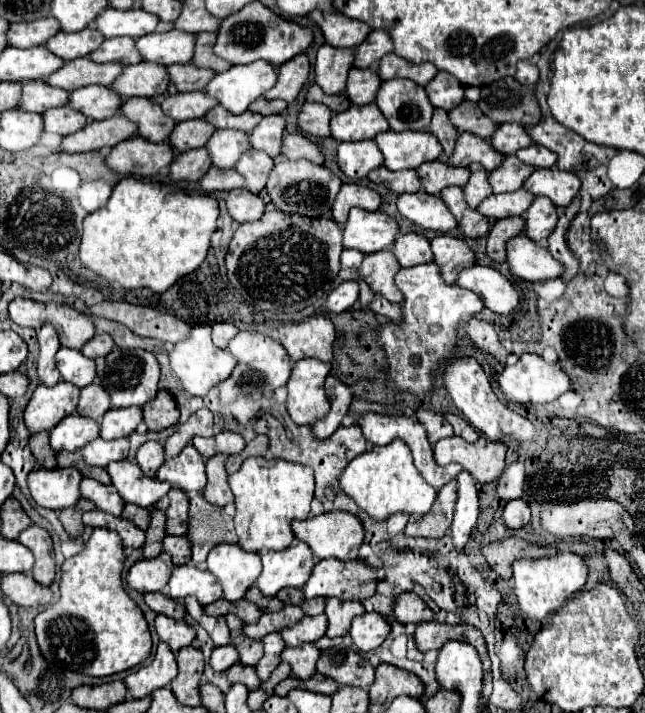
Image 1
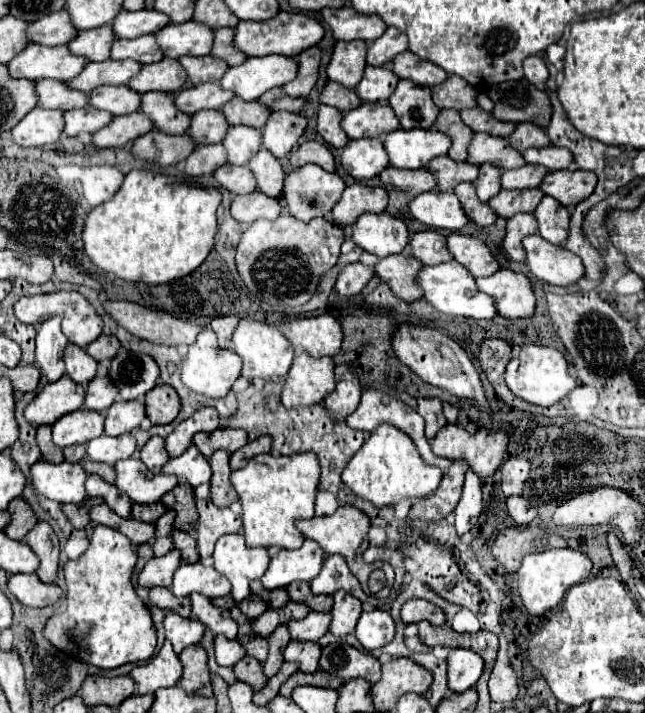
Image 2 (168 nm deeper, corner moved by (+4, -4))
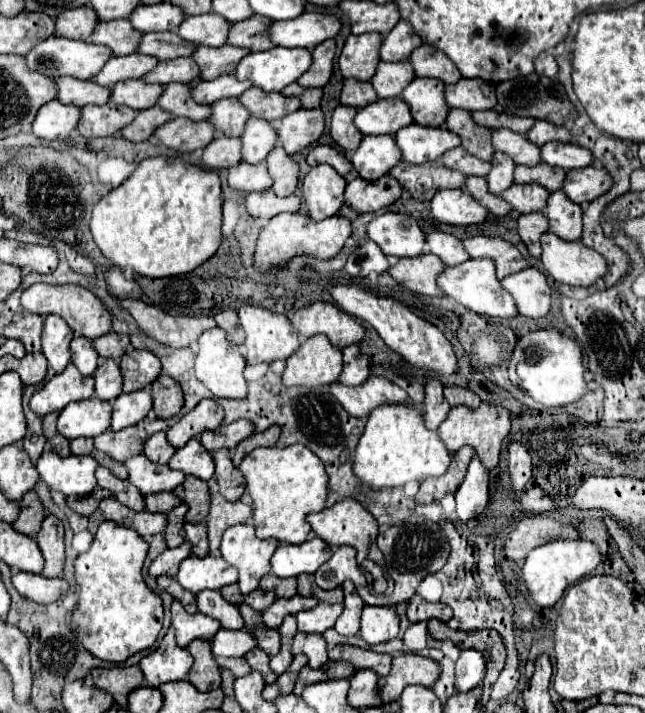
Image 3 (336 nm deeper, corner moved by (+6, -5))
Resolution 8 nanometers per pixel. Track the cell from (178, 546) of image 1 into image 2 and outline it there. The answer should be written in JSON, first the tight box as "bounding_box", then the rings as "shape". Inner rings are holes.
{"bounding_box":[173,530,197,562],"shape":[[[173,530],[173,542],[175,542],[175,548],[181,550],[181,558],[183,562],[197,562],[197,540],[193,534],[189,532],[179,532],[179,530]]]}

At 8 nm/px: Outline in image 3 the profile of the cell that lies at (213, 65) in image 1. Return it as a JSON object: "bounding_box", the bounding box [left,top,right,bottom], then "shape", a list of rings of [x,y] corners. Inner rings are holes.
{"bounding_box":[227,15,271,53],"shape":[[[251,15],[249,19],[231,25],[227,35],[227,45],[249,49],[249,53],[271,49],[271,43],[263,39],[263,31],[267,31],[267,23],[269,19],[263,19],[261,15]]]}

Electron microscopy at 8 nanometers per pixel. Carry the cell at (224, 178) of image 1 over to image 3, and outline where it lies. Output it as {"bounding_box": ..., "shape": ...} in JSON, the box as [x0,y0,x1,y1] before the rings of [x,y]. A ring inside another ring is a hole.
{"bounding_box":[227,161,271,193],"shape":[[[241,161],[239,165],[227,169],[227,183],[231,189],[251,193],[251,191],[269,189],[271,177],[267,175],[267,167],[263,167],[263,163],[249,165],[249,163]]]}

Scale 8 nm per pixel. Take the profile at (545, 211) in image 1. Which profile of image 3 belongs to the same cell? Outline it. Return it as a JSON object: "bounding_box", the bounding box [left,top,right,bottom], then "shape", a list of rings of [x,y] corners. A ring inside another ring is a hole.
{"bounding_box":[543,191,581,241],"shape":[[[561,191],[549,195],[543,209],[549,231],[563,241],[577,241],[581,235],[581,207],[571,203]]]}

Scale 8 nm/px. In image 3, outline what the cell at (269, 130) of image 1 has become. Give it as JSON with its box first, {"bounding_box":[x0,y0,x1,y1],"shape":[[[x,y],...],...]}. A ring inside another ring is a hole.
{"bounding_box":[277,109,325,155],"shape":[[[299,109],[285,115],[277,123],[277,137],[281,147],[289,155],[295,155],[297,151],[305,149],[321,137],[323,125],[325,115],[321,109]]]}

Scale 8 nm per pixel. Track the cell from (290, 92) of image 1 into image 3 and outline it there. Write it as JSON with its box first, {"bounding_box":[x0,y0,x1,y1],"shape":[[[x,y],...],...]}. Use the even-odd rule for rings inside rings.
{"bounding_box":[299,39,335,87],"shape":[[[327,39],[313,49],[313,63],[303,77],[299,77],[299,85],[309,87],[323,87],[333,71],[333,57],[335,57],[335,41]]]}

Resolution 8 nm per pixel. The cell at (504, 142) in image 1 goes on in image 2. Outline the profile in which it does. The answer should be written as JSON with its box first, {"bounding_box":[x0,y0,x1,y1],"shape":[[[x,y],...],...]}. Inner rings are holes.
{"bounding_box":[509,124,549,152],"shape":[[[519,124],[517,130],[509,136],[509,142],[515,150],[523,152],[527,148],[539,148],[539,146],[549,146],[549,136],[545,134],[543,128],[533,126],[533,124]]]}

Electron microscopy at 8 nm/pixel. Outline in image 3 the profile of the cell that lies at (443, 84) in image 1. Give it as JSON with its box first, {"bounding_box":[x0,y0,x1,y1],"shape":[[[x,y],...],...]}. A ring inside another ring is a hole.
{"bounding_box":[445,79,495,111],"shape":[[[459,79],[453,85],[445,87],[445,101],[447,107],[459,107],[465,111],[479,111],[479,109],[493,109],[495,99],[495,85],[485,83],[481,79]]]}

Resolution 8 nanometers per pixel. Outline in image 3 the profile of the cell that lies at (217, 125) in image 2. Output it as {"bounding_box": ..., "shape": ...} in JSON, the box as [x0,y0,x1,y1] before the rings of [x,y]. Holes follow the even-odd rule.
{"bounding_box":[209,99,249,137],"shape":[[[223,99],[211,105],[209,123],[215,125],[217,135],[239,137],[243,131],[243,123],[249,119],[247,111],[235,103],[235,99]]]}

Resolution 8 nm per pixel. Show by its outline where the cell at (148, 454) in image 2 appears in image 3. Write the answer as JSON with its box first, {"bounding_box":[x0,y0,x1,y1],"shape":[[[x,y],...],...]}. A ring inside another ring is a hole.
{"bounding_box":[143,433,175,465],"shape":[[[155,433],[155,435],[151,435],[151,437],[145,441],[145,449],[143,449],[143,451],[145,451],[145,455],[147,455],[149,461],[161,463],[161,465],[169,463],[169,459],[171,459],[173,453],[175,453],[175,449],[167,443],[165,433]]]}

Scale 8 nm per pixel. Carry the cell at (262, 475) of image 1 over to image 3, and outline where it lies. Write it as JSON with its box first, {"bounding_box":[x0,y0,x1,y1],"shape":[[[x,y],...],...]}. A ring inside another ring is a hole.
{"bounding_box":[239,445,327,545],"shape":[[[303,445],[291,447],[259,447],[251,451],[239,465],[245,477],[245,491],[253,499],[253,525],[257,539],[277,539],[279,543],[299,545],[307,539],[311,527],[305,517],[311,511],[325,509],[327,473],[321,459]]]}

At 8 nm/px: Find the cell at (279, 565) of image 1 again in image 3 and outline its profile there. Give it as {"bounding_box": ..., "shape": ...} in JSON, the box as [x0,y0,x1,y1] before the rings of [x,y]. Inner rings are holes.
{"bounding_box":[271,537,333,577],"shape":[[[313,537],[301,545],[279,545],[271,557],[271,573],[277,577],[297,577],[301,573],[315,573],[333,551],[327,543]]]}

